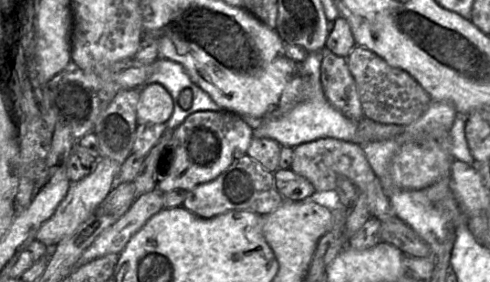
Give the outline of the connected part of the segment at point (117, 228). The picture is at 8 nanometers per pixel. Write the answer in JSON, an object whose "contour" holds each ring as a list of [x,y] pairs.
{"contour":[[[158,188],[137,197],[131,208],[105,230],[83,253],[77,266],[109,254],[120,254],[131,238],[157,213],[164,209],[164,193]]]}

